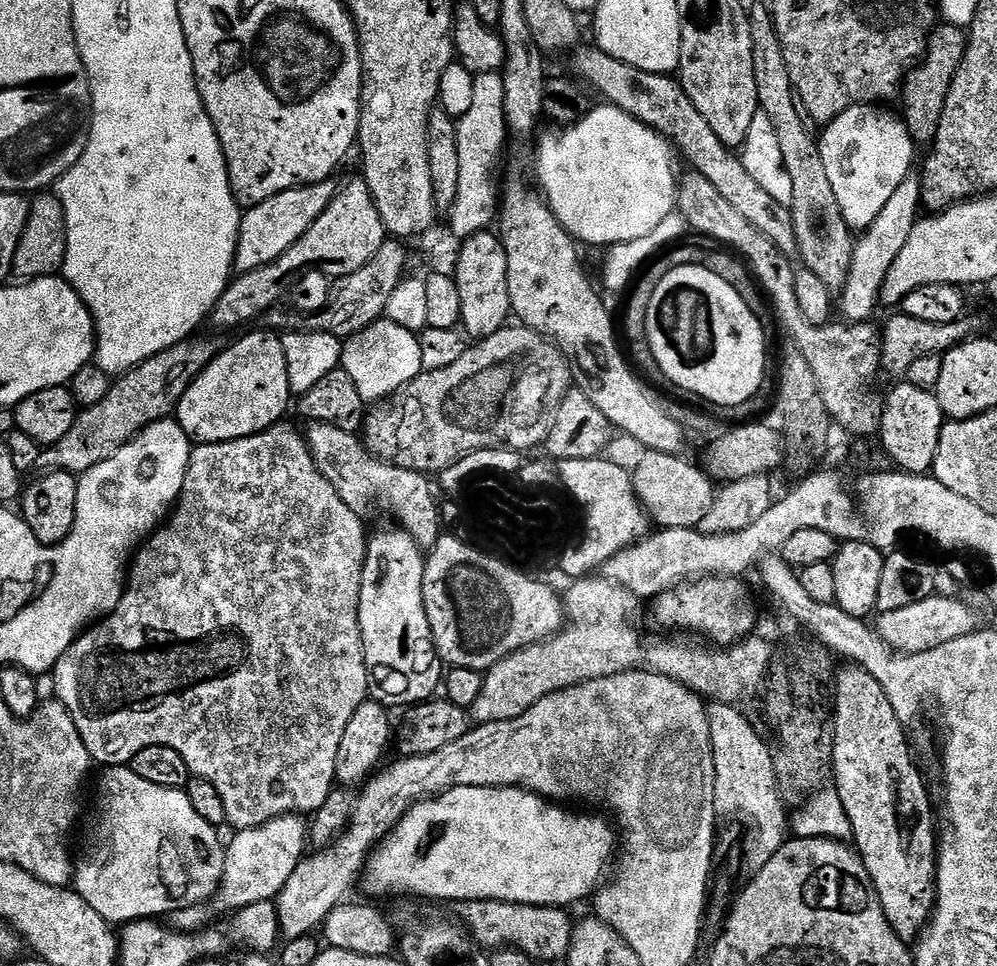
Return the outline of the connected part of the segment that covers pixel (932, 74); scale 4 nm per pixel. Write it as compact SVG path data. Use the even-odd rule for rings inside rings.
M941 23L928 40L928 50L922 66L913 67L905 75L902 85L902 101L904 100L902 119L917 145L928 146L935 140L942 110L946 106L946 98L954 82L954 74L958 66L962 66L962 58L967 49L968 37L965 29L955 28L953 24Z

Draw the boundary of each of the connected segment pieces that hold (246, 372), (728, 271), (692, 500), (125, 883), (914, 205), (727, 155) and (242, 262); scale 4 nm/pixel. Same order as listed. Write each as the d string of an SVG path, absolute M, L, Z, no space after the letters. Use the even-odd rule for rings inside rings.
M252 332L249 336L242 337L237 344L229 343L225 351L214 357L210 366L206 366L206 370L202 370L200 377L189 386L184 397L180 399L174 419L182 426L188 439L196 444L230 442L277 427L283 421L280 419L288 408L288 399L290 393L283 339L279 335L271 336L268 332Z
M676 246L671 249L671 252L673 251L672 256L661 255L659 257L659 260L661 259L660 264L652 262L643 269L642 275L635 281L634 287L631 289L631 292L633 291L632 297L629 298L628 305L624 308L622 336L626 341L626 348L630 353L631 363L649 381L651 381L650 379L659 381L661 374L658 362L650 350L648 331L646 330L646 314L650 310L650 298L654 298L654 290L658 290L658 282L662 282L662 278L666 278L666 274L670 274L672 268L677 268L678 266L702 266L706 270L714 270L714 274L718 274L718 278L722 278L725 282L730 282L730 286L734 286L734 290L738 290L738 294L746 302L746 306L750 306L752 312L760 314L763 313L763 308L766 308L766 300L762 295L761 289L758 287L757 281L754 279L751 271L746 267L745 261L739 255L733 254L728 250L720 250L724 252L707 252L704 248L680 247ZM626 339L628 339L628 344ZM630 351L632 351L632 356Z
M645 451L643 455L632 472L632 485L651 523L657 529L697 529L702 518L710 514L710 508L718 493L712 477L703 467L695 468L690 461L683 460L685 457L680 454L671 456L661 452Z
M108 766L103 769L100 781L96 784L96 813L92 816L92 829L84 840L84 849L79 849L78 859L74 864L74 891L80 895L102 918L113 926L123 926L132 923L133 920L147 920L149 918L164 918L169 914L180 914L183 908L192 908L203 900L211 901L217 895L220 888L220 880L223 877L223 862L225 845L221 842L217 829L206 818L198 815L198 810L190 806L190 798L187 791L166 786L154 786L154 782L146 782L146 778L138 778L130 766Z
M913 174L903 180L902 185L894 190L894 195L886 202L885 209L878 214L871 226L865 229L857 242L853 245L851 256L851 270L846 286L838 296L838 310L849 323L867 323L873 319L872 314L879 305L881 287L885 276L898 253L906 246L910 233L919 219L921 211L920 176Z
M581 46L571 53L570 59L571 75L577 81L587 85L597 97L600 95L604 99L601 101L630 114L630 118L660 133L679 155L681 152L692 163L691 171L702 174L702 178L706 178L706 182L710 182L710 186L714 186L714 190L718 190L718 194L722 194L722 198L726 198L726 202L730 202L730 206L734 206L734 210L738 210L738 214L742 214L750 226L766 234L766 238L770 238L770 242L774 242L774 246L778 246L785 256L792 258L797 255L791 211L785 205L774 202L774 198L770 198L770 194L766 194L766 190L762 190L762 186L750 178L743 159L735 151L725 148L718 134L710 130L710 122L706 122L706 118L694 110L694 102L686 98L679 79L618 62L616 56L606 54L598 46Z
M329 178L317 184L301 184L299 188L291 188L282 194L274 194L274 198L266 198L266 202L251 205L241 215L240 233L236 239L236 263L237 273L258 270L262 266L272 264L279 256L286 254L310 226L330 206L330 202L336 196L338 184L335 179Z

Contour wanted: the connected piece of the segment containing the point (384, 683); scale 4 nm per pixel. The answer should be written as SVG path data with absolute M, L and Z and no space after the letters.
M395 531L371 533L358 610L370 696L389 710L407 709L431 700L442 684L442 661L432 641L422 598L426 556L407 532Z

